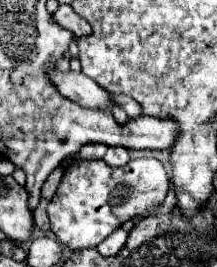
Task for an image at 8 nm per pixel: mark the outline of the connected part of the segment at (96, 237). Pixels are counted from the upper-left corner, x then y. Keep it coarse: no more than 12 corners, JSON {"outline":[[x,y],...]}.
{"outline":[[156,158],[64,170],[48,204],[58,240],[96,248],[152,214],[170,180]]}

